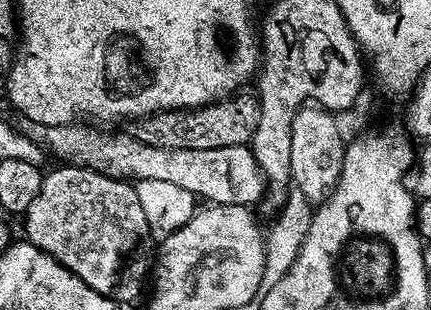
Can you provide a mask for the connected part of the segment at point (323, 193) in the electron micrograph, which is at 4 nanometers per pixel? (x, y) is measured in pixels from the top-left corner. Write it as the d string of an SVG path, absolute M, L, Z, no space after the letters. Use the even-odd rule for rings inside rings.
M304 104L293 116L289 132L290 181L303 191L310 202L319 202L330 193L339 179L344 162L345 137L339 131L334 113L322 106Z

